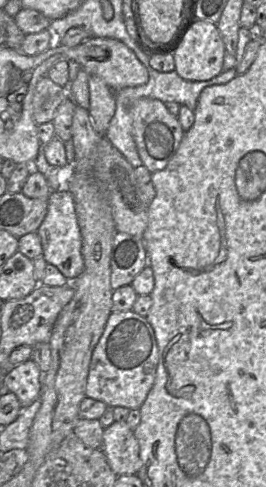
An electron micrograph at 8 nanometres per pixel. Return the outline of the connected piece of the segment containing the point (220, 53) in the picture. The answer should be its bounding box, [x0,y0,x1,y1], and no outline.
[173,20,225,81]

